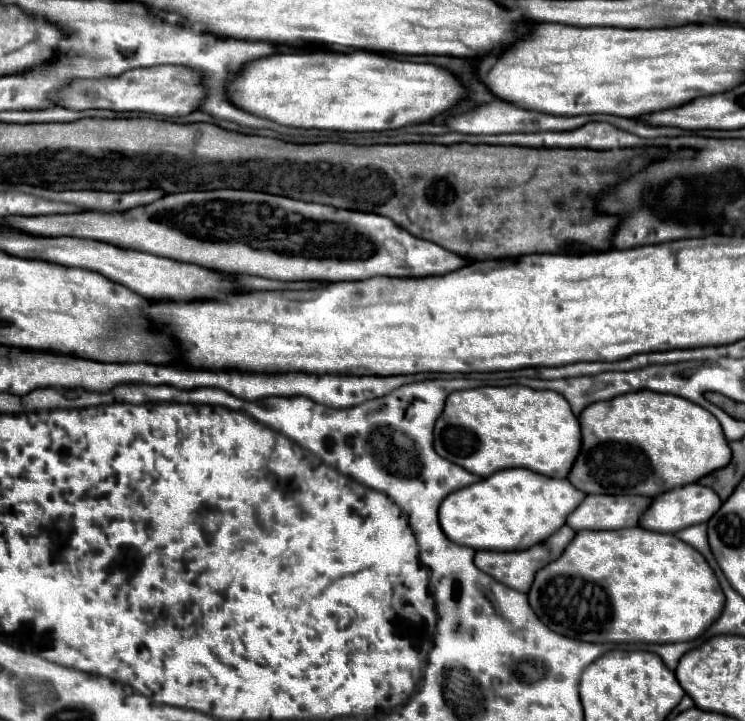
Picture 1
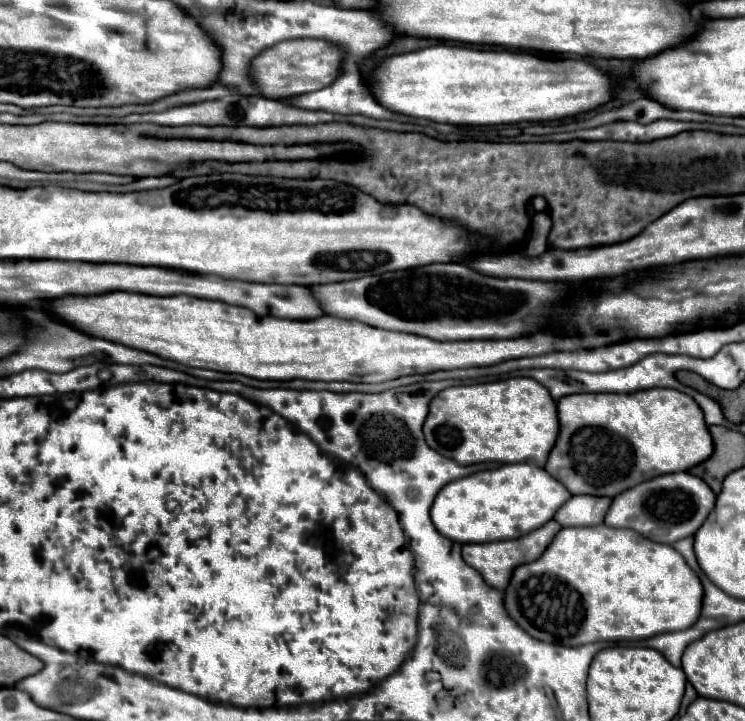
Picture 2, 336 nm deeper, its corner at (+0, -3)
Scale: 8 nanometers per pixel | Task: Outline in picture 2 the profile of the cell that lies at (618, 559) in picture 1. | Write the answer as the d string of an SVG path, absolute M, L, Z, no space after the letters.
M599 524L599 526L587 526L587 528L561 528L559 534L555 536L555 540L547 546L547 552L543 552L543 556L539 560L535 560L531 564L521 564L519 568L515 568L503 600L505 600L505 608L507 608L509 616L529 636L543 640L543 642L551 642L551 644L561 644L561 646L583 646L583 644L601 642L601 640L603 642L643 640L643 638L651 638L661 632L687 630L699 618L699 604L703 600L703 586L699 584L699 578L695 576L695 572L691 572L691 568L687 568L687 562L683 560L683 556L679 556L679 552L675 552L675 548L651 542L645 536L637 534L635 530L615 530L605 524Z

